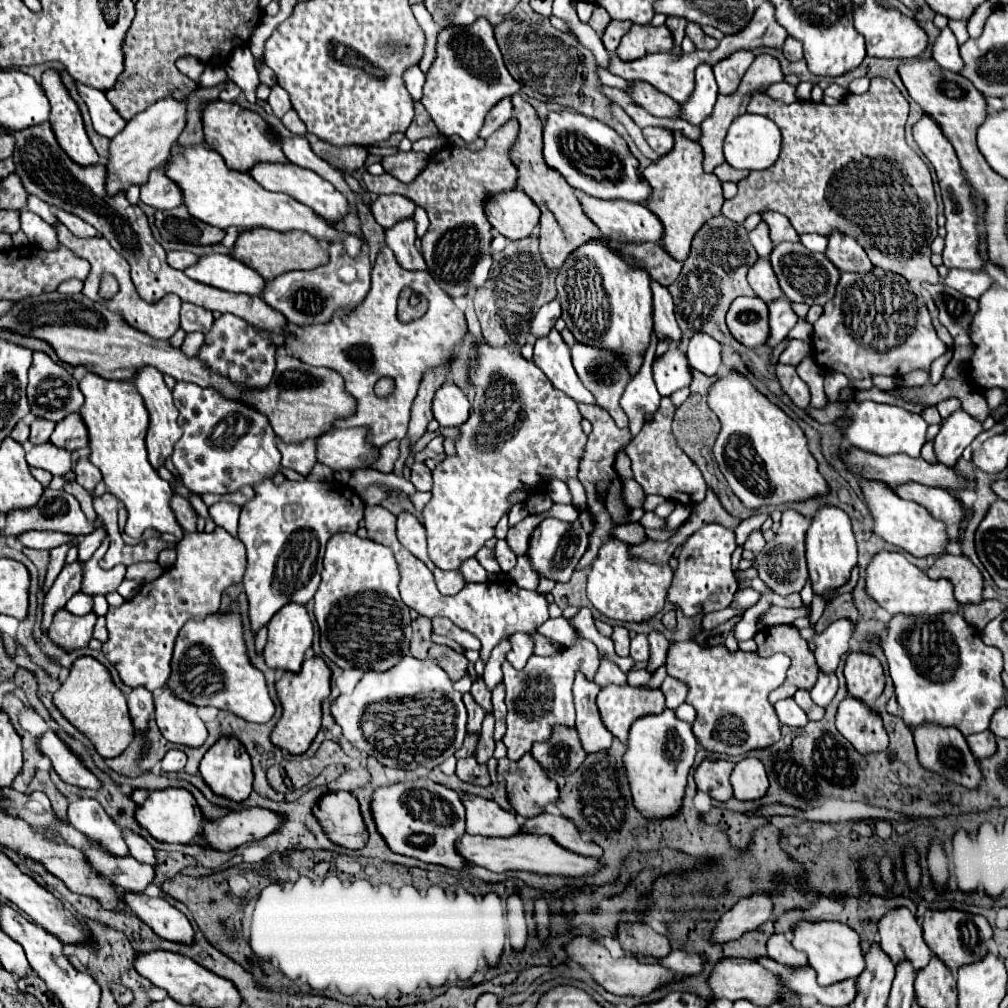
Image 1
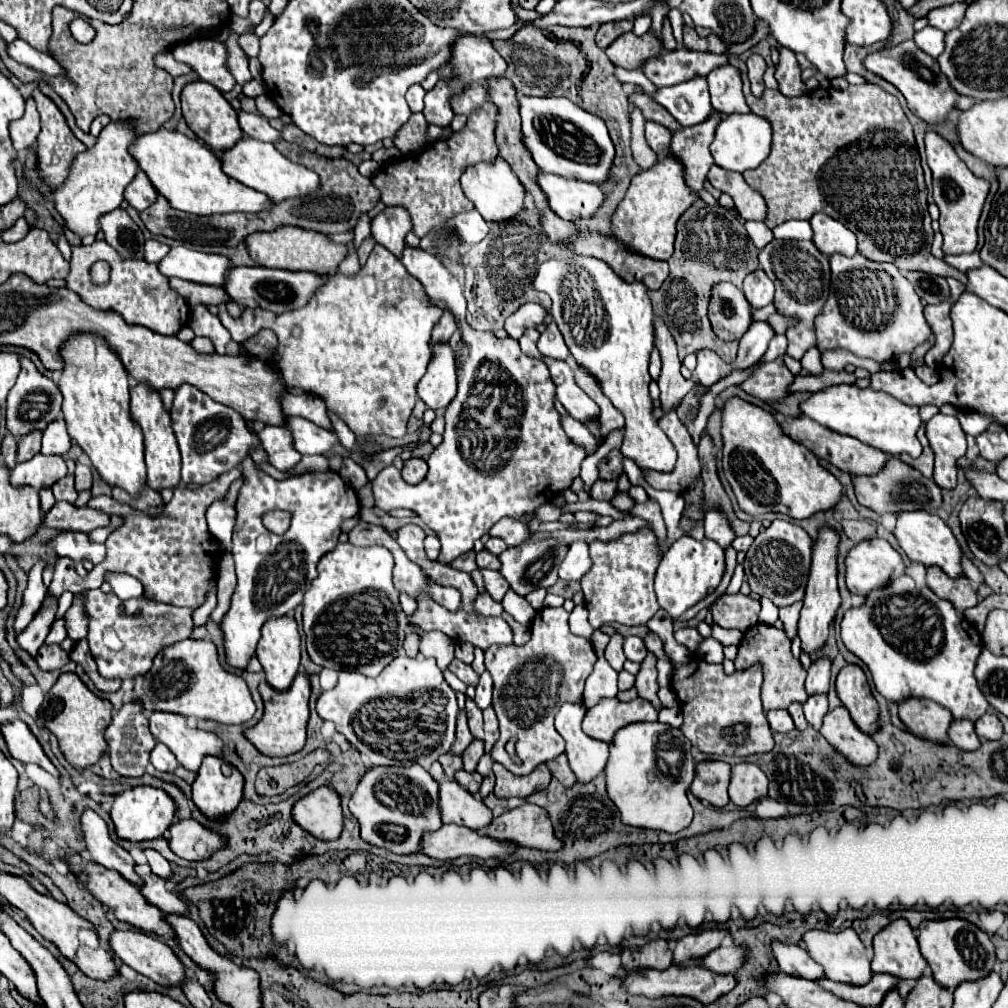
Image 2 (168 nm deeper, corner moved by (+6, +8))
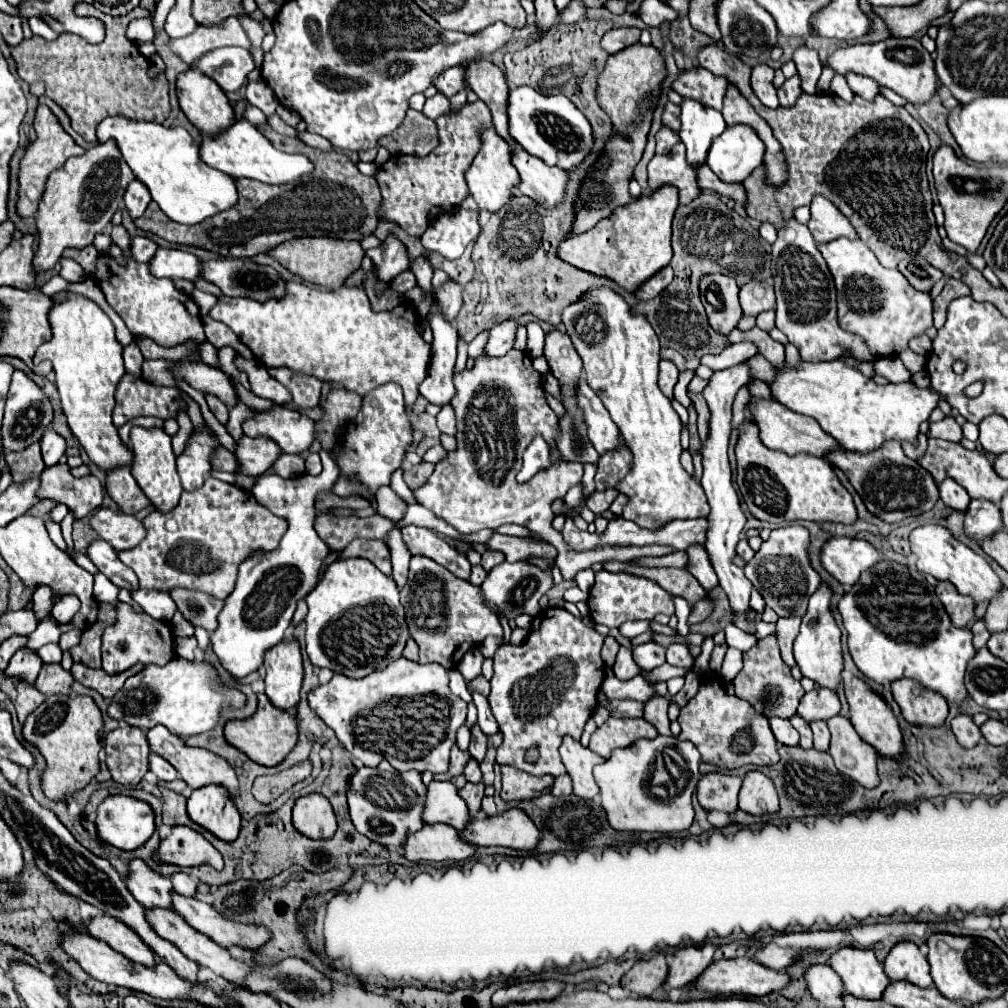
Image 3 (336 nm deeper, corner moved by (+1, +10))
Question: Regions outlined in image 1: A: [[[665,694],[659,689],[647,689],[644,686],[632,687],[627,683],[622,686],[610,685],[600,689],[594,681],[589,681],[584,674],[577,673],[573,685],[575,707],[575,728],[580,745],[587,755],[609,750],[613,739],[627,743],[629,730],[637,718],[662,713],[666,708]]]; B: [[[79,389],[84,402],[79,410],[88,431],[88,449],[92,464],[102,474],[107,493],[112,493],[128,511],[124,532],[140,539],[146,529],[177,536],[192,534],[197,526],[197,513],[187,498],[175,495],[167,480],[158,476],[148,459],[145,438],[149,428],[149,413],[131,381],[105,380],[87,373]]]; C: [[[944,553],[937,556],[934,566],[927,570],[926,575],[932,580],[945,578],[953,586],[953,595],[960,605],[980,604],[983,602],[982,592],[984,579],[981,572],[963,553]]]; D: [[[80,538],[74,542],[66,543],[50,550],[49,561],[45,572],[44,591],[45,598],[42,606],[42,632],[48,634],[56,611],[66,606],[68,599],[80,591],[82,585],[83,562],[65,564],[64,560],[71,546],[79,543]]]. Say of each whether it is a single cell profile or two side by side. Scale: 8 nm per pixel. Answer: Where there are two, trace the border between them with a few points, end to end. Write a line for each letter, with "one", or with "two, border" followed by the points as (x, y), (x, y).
A: two, border (600, 689), (595, 698), (599, 720), (614, 737)
B: two, border (174, 494), (170, 499), (171, 511), (184, 533)
C: one
D: two, border (65, 564), (55, 579), (46, 594)

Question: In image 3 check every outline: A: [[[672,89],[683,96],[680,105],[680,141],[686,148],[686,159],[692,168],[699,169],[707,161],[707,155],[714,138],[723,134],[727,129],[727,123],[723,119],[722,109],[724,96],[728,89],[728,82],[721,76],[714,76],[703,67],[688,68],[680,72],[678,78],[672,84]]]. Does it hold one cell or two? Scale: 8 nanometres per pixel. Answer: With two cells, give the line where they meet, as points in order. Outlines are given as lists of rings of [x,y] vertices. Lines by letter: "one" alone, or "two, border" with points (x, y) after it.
A: two, border (684, 99), (686, 97), (695, 99), (704, 106), (713, 107), (721, 111)

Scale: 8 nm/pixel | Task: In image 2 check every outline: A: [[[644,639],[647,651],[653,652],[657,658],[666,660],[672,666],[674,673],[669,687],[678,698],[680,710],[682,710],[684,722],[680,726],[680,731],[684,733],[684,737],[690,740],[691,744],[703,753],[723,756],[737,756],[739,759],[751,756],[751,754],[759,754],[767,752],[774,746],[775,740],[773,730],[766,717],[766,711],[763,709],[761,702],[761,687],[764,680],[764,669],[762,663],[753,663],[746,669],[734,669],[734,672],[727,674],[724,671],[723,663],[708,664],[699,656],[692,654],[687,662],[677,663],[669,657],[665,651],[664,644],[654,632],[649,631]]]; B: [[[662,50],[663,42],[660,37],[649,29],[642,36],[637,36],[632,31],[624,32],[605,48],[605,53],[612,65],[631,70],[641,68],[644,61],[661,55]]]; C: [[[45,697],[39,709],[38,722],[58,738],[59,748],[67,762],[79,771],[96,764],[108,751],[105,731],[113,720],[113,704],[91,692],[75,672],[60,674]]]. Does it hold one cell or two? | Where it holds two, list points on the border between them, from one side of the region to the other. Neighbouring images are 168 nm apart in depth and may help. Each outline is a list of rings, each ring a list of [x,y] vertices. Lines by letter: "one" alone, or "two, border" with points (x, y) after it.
A: one
B: one
C: one

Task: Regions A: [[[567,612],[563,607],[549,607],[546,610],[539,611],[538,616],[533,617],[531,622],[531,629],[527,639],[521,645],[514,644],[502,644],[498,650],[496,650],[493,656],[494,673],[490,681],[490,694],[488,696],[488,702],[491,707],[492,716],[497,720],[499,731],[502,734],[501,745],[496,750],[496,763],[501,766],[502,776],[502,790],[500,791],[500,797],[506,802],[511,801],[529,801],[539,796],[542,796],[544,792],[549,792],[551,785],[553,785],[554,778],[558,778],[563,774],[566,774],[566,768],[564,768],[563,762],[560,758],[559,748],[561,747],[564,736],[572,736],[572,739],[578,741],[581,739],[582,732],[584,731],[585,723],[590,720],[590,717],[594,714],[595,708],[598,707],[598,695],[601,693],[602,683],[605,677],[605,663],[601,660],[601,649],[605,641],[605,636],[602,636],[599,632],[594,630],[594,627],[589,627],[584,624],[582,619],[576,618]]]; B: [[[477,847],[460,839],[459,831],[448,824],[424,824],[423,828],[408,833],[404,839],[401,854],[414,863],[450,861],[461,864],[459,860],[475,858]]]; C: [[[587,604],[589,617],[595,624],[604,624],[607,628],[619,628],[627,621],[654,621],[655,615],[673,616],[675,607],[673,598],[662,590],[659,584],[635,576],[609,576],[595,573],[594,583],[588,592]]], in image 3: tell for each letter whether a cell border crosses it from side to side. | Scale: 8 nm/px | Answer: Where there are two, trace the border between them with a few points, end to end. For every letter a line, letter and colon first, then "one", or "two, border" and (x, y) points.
A: two, border (501, 765), (512, 765), (536, 776), (550, 774), (554, 777)
B: one
C: one

